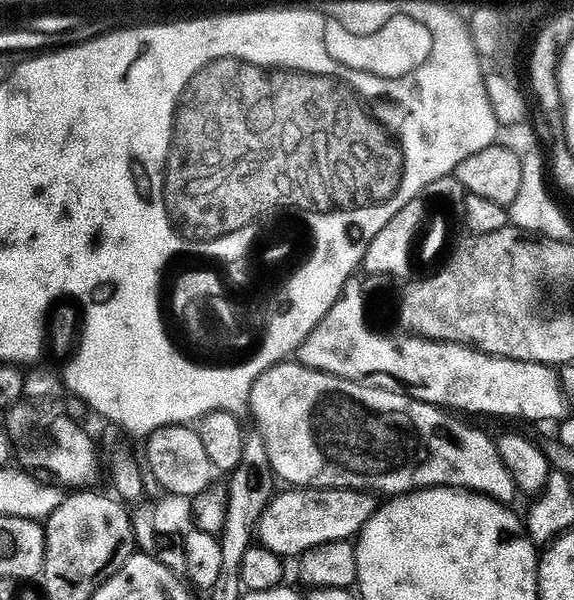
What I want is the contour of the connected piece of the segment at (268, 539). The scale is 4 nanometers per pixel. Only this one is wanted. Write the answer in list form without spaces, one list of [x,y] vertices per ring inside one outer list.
[[[285,489],[278,492],[259,522],[257,535],[266,549],[283,559],[298,558],[329,542],[356,538],[379,508],[372,493],[350,489]]]

